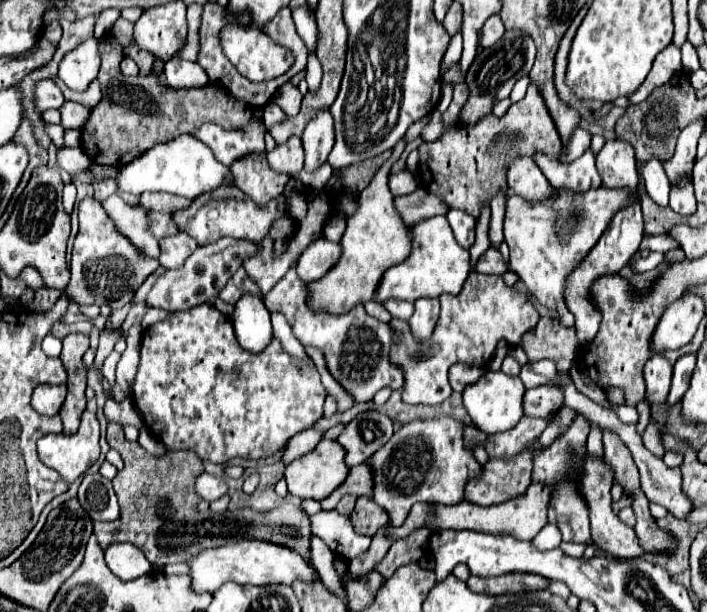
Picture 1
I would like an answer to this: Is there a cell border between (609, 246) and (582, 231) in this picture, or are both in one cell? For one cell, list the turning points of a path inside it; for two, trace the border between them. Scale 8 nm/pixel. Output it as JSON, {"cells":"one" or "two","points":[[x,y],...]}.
{"cells":"two","points":[[580,262],[583,258],[587,257],[593,246],[600,241],[601,236],[607,231],[614,217]]}

